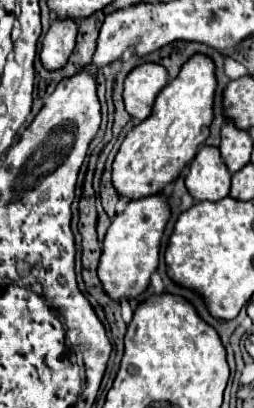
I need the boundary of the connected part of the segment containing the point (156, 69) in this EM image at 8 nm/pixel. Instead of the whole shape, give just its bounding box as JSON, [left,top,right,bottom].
[124,63,168,121]

